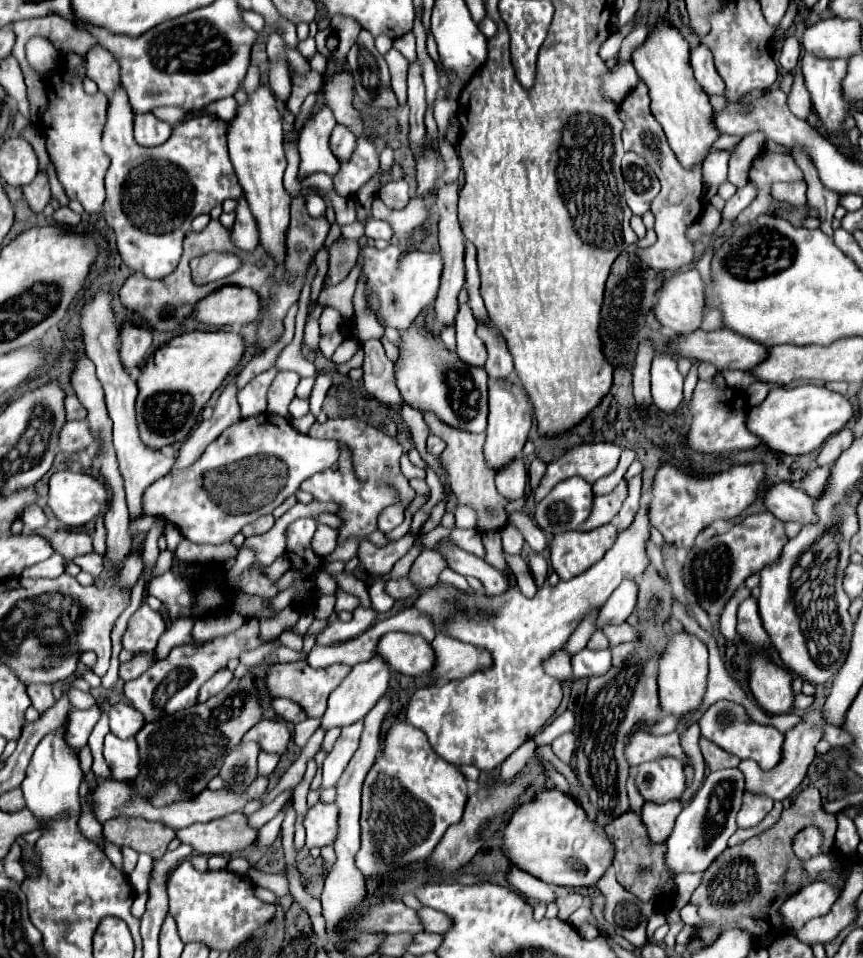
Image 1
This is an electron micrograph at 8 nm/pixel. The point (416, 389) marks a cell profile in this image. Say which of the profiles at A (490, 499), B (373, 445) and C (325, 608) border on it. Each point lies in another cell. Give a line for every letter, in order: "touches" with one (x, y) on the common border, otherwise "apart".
A: touches (449, 423)
B: apart
C: apart

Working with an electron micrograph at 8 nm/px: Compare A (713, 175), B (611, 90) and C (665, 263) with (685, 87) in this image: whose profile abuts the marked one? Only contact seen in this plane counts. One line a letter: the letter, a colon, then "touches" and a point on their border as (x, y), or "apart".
A: touches (705, 157)
B: touches (635, 70)
C: touches (663, 130)

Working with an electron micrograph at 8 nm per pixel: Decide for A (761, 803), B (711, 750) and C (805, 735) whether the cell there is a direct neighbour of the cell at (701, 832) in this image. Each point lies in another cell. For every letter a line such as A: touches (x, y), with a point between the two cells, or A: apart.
A: touches (739, 808)
B: touches (722, 768)
C: touches (742, 775)

